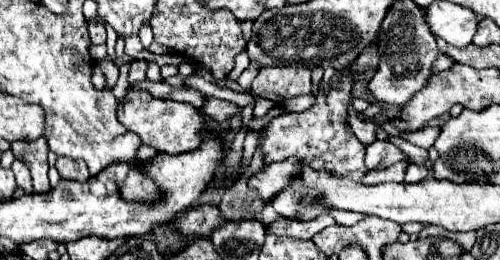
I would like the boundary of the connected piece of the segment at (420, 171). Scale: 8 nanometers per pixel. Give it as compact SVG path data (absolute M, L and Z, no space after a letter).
M410 164L407 168L404 181L408 183L419 182L426 178L427 175L428 169L426 167Z

